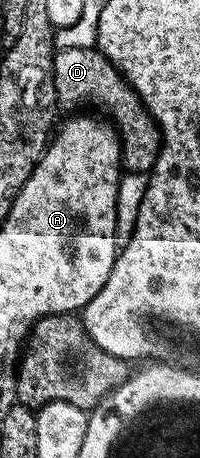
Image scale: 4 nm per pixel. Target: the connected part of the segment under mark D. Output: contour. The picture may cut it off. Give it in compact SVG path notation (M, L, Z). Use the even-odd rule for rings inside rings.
M96 46L89 48L61 49L53 56L53 84L57 90L58 104L94 103L102 107L121 140L121 161L126 172L148 176L161 152L161 131L141 104L141 98L120 75L115 65Z

